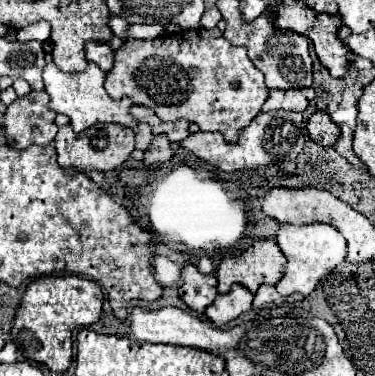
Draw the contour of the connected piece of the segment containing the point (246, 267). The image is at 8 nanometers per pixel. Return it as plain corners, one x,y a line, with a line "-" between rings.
275,240
255,242
245,254
225,258
217,268
219,294
227,294
233,284
245,286
249,292
257,292
261,284
275,286
285,270
285,256

